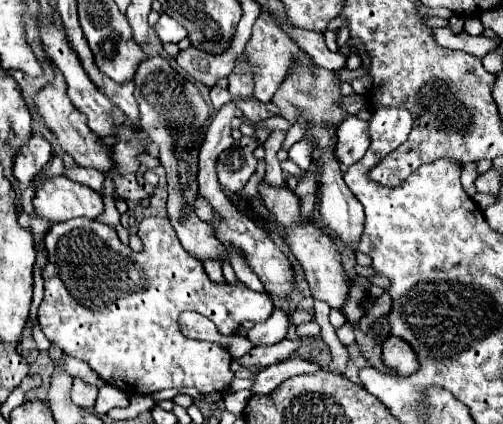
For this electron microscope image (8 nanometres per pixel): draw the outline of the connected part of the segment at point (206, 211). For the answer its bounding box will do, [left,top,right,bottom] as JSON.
[192,197,212,221]

